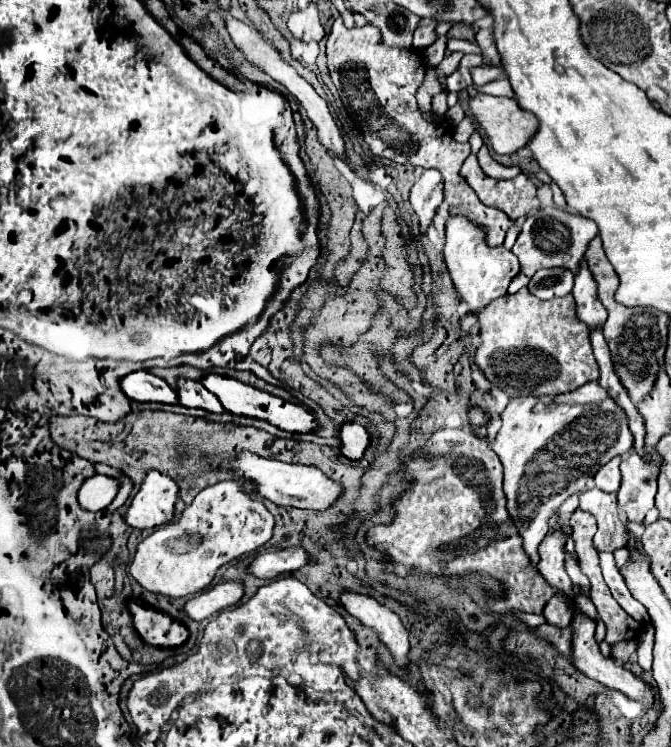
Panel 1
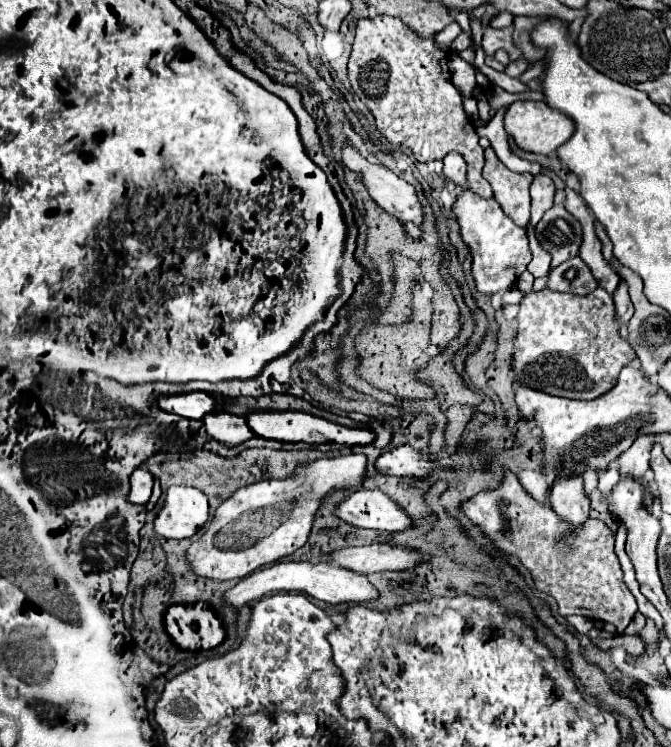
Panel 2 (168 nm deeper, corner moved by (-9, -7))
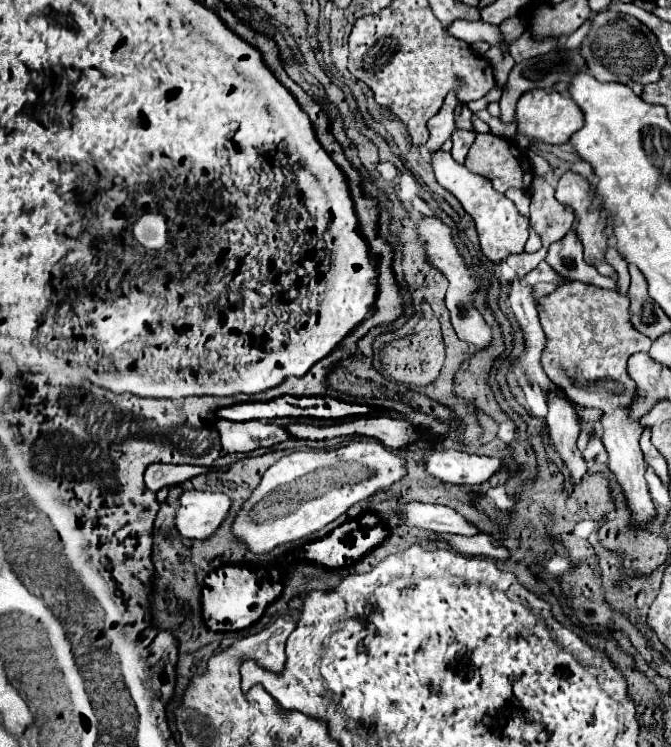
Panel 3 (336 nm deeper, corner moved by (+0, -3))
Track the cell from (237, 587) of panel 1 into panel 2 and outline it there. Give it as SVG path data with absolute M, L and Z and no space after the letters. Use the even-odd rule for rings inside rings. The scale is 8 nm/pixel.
M280 561L280 563L274 563L266 569L258 569L250 575L246 575L244 579L240 579L238 585L234 585L230 591L226 591L222 595L224 603L228 607L232 607L234 611L238 611L240 607L244 607L246 603L254 601L254 599L260 599L268 593L274 593L274 591L300 591L300 593L306 593L314 599L320 599L320 601L326 601L326 603L376 603L380 599L380 593L378 589L368 581L368 577L362 577L362 575L354 575L352 571L348 569L342 569L342 567L336 567L336 565L326 565L326 563L306 563L306 561Z

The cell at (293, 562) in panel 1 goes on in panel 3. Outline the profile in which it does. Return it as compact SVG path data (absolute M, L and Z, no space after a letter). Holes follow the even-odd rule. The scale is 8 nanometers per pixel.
M447 535L445 537L449 547L459 553L467 555L485 555L491 559L507 559L511 553L503 547L493 535L475 535L475 537L461 537L461 535Z

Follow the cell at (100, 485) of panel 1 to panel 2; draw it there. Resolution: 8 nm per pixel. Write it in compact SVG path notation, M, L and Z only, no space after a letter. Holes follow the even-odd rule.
M136 469L130 475L130 487L128 487L128 493L126 493L126 501L144 505L150 499L150 493L152 493L152 475L150 475L150 471Z

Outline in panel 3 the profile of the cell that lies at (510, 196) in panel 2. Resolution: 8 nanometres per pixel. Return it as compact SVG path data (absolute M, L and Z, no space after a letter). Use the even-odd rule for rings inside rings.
M479 133L475 143L471 145L467 159L465 159L465 167L469 171L475 171L483 177L487 177L493 183L493 189L499 193L505 193L507 189L515 187L515 189L529 189L533 183L533 169L527 161L527 157L517 149L517 145L511 139L505 137L497 137L493 133Z

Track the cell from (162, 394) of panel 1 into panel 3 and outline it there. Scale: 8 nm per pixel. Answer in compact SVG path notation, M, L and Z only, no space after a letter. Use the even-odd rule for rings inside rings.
M283 395L273 401L263 401L263 403L241 403L241 405L231 405L225 409L219 409L217 415L233 421L251 421L251 419L277 419L277 417L317 417L317 419L343 419L343 417L357 417L359 411L365 411L363 405L357 403L347 403L335 397L291 397Z

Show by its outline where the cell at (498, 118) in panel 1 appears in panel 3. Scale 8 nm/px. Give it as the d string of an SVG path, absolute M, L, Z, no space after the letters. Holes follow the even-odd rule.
M533 89L521 95L517 103L517 123L519 123L519 133L531 137L531 139L541 139L549 145L561 145L571 139L575 131L583 127L583 115L577 103L573 99L557 93L557 91L545 91L545 89Z

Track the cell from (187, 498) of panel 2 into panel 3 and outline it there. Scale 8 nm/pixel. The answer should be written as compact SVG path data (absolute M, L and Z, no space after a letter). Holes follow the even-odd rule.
M183 493L177 501L177 531L187 539L209 539L229 517L231 503L223 493Z

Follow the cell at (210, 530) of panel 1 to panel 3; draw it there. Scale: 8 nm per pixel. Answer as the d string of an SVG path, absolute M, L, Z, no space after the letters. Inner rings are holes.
M377 439L349 441L331 451L293 451L265 471L259 487L239 511L233 531L255 555L269 553L281 543L297 541L323 529L355 503L401 481L405 473L405 459Z

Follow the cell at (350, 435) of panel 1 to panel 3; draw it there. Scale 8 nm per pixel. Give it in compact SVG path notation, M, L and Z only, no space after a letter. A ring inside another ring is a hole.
M431 447L425 463L433 477L455 485L481 485L505 467L497 457L481 457L443 447Z

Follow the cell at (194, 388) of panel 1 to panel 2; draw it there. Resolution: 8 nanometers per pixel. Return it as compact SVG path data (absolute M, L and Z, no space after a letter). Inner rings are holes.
M212 411L212 413L206 413L202 423L206 425L206 431L222 441L222 443L232 443L232 445L238 445L250 437L254 437L254 433L250 431L246 419L242 419L240 415L234 415L230 411Z

